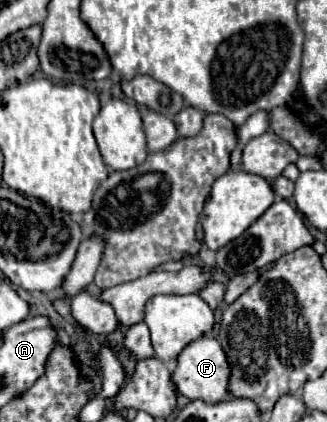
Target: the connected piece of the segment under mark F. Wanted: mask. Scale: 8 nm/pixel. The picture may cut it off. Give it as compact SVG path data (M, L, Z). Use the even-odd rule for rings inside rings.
M201 337L189 343L175 359L175 369L171 373L171 381L175 389L187 399L203 399L205 403L219 403L219 399L227 397L227 381L229 381L229 365L221 345L213 337Z

